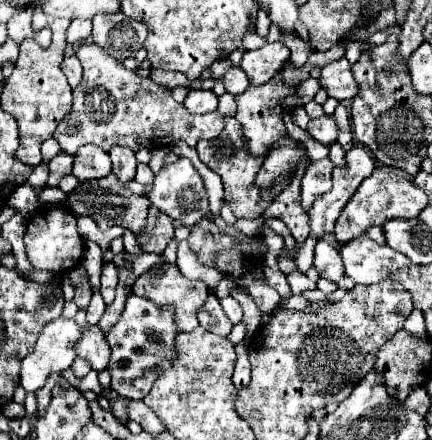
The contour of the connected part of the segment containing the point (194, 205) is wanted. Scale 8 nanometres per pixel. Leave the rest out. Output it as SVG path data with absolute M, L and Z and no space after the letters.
M178 158L174 164L162 166L162 170L156 174L150 192L146 194L152 206L156 206L160 212L168 214L172 220L182 220L184 226L194 226L202 216L210 212L208 208L208 194L202 182L202 176L196 172L192 162L188 158Z

